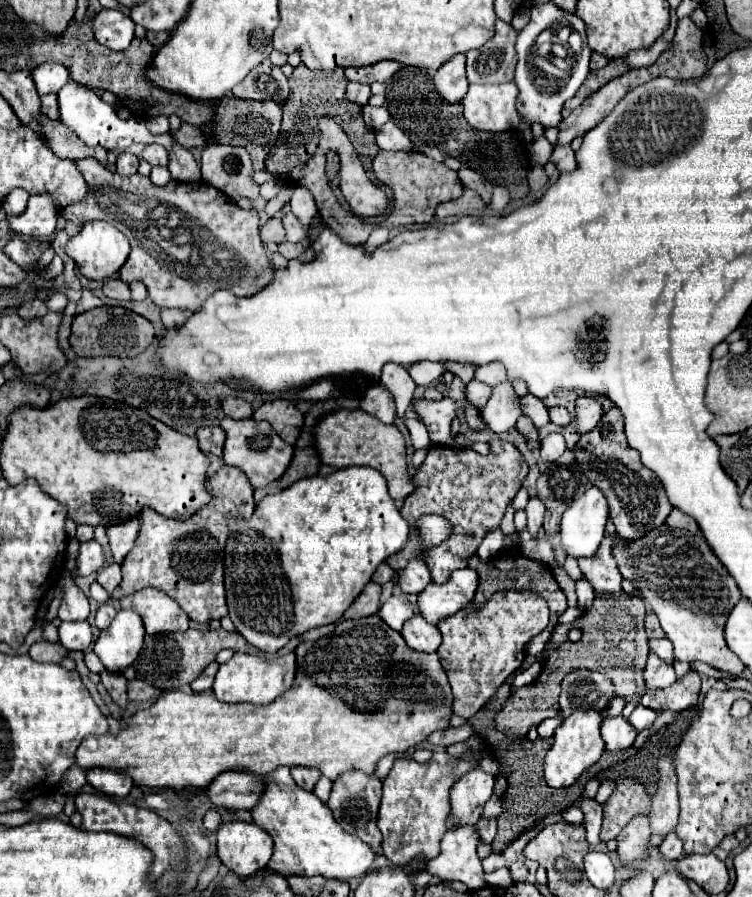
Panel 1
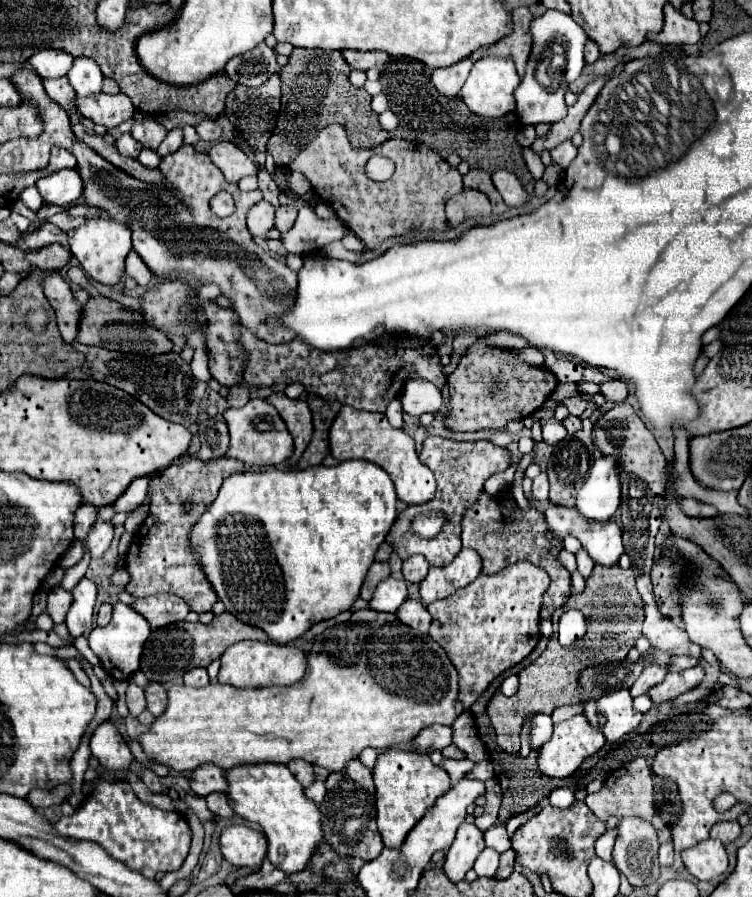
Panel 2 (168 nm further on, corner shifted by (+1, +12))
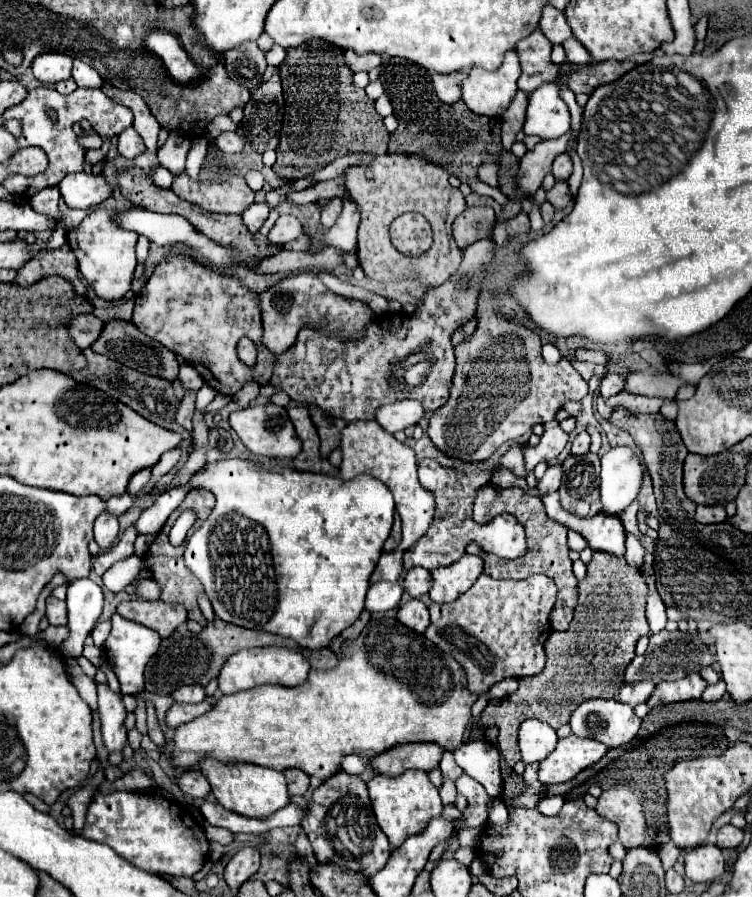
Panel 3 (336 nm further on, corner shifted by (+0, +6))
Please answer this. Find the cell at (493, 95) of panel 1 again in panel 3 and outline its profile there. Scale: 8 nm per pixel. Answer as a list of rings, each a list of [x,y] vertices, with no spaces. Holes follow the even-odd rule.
[[[506,54],[504,64],[488,72],[482,66],[472,66],[462,82],[462,100],[474,114],[502,116],[516,94],[516,80],[520,76],[518,54]]]

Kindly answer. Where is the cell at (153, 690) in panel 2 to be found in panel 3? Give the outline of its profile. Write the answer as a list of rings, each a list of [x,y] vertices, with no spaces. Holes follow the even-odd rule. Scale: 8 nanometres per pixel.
[[[206,698],[200,704],[174,704],[166,714],[166,724],[172,728],[178,728],[180,724],[192,722],[194,718],[210,712],[214,708],[214,698]]]

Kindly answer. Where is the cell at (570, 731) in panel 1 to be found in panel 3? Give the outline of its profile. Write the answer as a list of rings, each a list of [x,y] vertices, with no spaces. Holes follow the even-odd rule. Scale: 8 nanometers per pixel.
[[[574,734],[560,738],[554,752],[540,762],[538,780],[544,786],[568,782],[584,768],[596,764],[606,752],[608,746],[590,738],[578,738]]]

